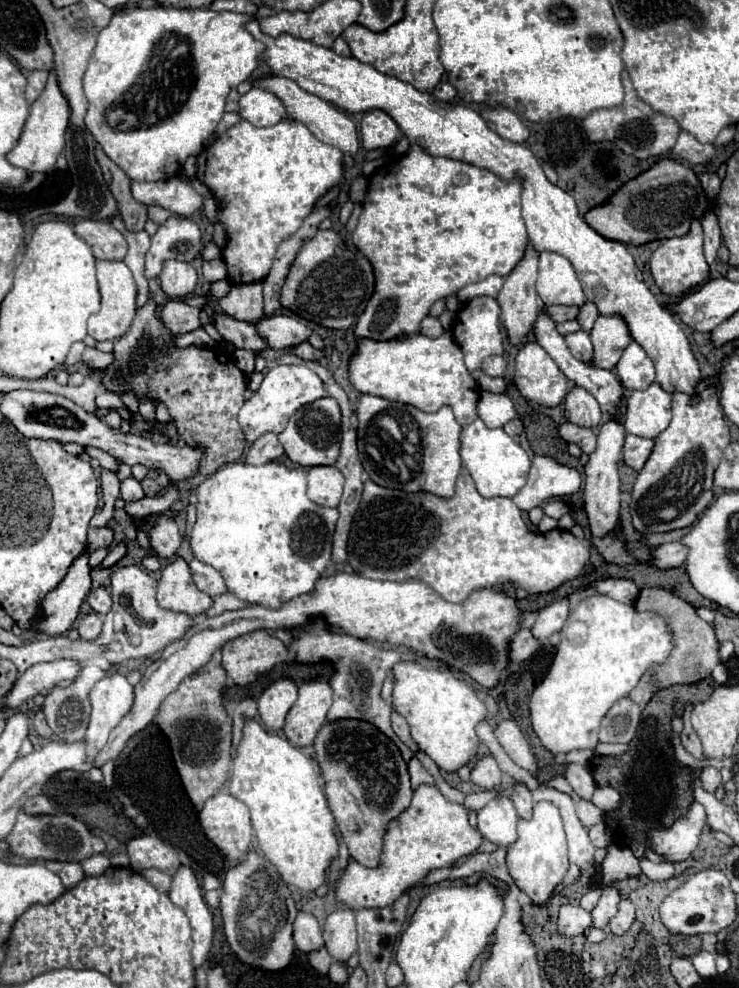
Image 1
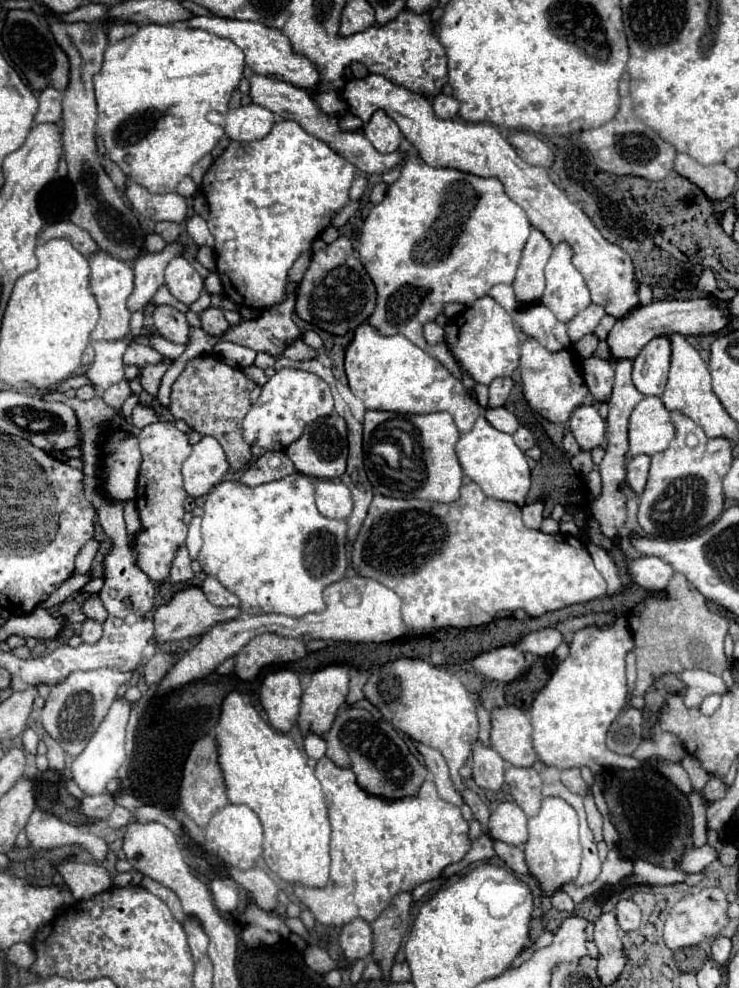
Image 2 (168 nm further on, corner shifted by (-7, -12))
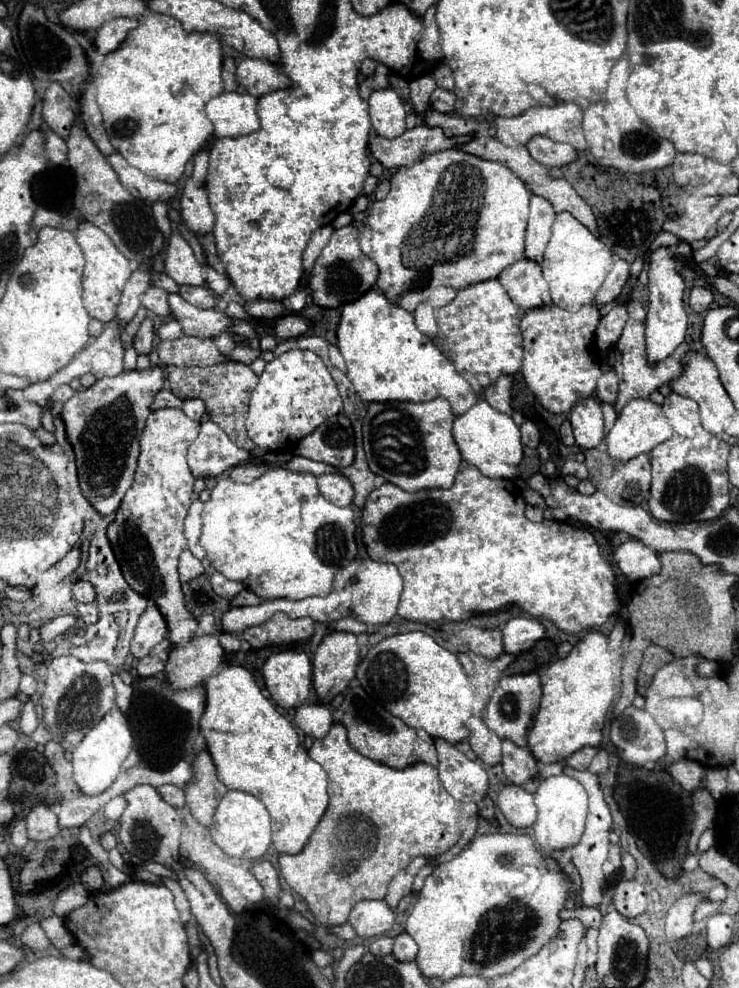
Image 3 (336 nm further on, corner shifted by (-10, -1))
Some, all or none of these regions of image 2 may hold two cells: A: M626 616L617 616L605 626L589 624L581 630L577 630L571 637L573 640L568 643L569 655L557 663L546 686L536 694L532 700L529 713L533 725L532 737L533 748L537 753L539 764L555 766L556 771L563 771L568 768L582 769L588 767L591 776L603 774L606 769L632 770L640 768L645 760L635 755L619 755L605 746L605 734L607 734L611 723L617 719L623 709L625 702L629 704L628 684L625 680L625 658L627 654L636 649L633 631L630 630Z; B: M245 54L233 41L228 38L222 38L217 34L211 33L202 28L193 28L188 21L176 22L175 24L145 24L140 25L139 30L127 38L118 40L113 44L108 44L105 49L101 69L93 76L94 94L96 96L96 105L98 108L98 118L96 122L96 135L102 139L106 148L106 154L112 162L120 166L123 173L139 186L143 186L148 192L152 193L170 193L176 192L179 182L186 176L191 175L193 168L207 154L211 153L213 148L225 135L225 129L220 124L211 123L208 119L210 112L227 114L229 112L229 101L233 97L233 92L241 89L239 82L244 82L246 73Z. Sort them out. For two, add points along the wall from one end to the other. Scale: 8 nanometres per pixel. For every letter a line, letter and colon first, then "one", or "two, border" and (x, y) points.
A: one
B: one

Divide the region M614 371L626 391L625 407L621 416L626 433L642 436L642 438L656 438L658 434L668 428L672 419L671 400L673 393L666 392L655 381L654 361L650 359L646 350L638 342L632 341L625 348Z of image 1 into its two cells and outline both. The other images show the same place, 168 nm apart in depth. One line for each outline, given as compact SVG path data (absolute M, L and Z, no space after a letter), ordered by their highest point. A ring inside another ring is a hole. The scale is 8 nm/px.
M635 341L625 348L614 371L626 392L644 390L655 382L654 361Z
M656 381L644 390L626 392L621 416L626 433L642 438L656 438L670 424L672 398L673 393L666 392Z

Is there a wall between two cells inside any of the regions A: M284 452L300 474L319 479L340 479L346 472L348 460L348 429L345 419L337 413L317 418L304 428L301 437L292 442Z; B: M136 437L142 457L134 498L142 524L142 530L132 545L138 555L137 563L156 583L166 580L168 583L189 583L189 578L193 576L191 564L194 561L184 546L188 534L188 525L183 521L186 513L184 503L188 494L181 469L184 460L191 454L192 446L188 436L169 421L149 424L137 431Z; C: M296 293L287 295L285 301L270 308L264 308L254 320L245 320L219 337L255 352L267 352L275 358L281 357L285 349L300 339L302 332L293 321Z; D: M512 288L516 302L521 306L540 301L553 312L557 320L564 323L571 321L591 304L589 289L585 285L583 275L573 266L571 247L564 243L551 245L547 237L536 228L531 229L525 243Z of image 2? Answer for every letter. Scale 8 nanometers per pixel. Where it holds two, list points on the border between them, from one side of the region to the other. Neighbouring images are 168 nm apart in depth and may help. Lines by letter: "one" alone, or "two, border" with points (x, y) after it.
A: one
B: two, border (183, 545), (174, 553), (167, 579)
C: one
D: two, border (554, 245), (550, 257), (543, 268), (545, 285), (540, 301)

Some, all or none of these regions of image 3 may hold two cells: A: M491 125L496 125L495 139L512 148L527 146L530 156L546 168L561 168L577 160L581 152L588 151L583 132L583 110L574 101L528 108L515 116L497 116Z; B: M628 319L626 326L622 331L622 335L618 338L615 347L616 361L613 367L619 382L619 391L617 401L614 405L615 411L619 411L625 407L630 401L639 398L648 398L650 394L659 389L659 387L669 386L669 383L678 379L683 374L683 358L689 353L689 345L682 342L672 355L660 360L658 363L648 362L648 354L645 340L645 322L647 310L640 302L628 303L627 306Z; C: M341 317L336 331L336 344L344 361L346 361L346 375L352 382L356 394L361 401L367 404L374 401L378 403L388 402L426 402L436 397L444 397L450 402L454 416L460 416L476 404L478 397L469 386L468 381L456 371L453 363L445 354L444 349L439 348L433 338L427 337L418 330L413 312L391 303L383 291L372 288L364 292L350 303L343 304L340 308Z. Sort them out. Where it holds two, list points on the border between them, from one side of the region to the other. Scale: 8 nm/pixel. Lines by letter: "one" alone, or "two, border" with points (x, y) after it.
A: two, border (527, 145), (536, 134), (541, 134), (556, 141), (567, 142), (579, 153)
B: one
C: one

